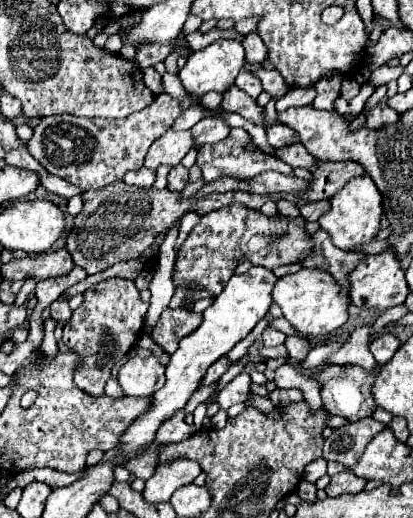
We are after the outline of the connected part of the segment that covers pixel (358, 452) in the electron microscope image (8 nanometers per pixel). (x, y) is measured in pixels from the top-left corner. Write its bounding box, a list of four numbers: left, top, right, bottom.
[324,417,384,467]

